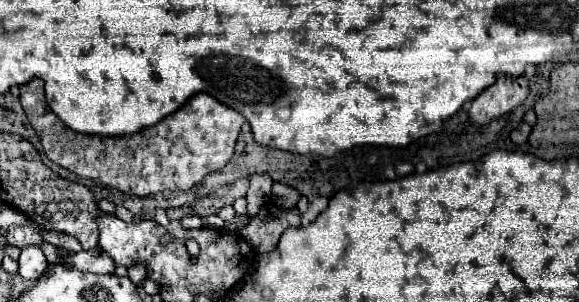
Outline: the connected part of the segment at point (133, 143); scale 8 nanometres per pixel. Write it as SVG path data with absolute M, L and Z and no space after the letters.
M32 80L20 86L22 108L38 132L42 148L50 162L90 180L100 180L102 184L116 188L124 194L146 198L164 190L190 190L194 184L202 182L210 172L222 170L234 154L234 144L246 122L242 114L220 104L210 94L196 94L152 128L146 128L130 136L88 136L72 132L60 118L44 118L50 108L44 98L44 82Z

